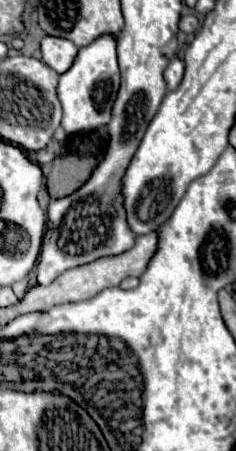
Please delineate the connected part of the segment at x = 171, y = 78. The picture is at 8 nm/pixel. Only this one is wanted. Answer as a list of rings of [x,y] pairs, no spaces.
[[[172,58],[168,68],[164,70],[164,80],[168,84],[168,90],[176,90],[180,80],[182,80],[182,76],[184,76],[184,62],[178,60],[178,58]]]

